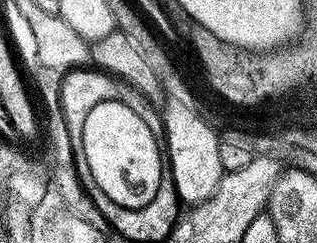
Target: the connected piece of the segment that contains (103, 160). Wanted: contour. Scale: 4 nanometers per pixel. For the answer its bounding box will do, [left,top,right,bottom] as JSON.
[83,99,161,207]

